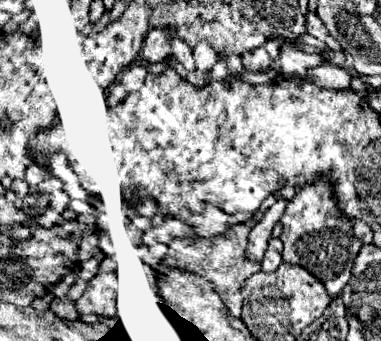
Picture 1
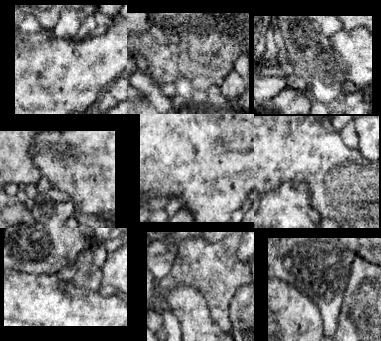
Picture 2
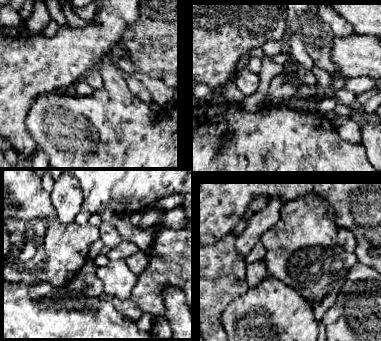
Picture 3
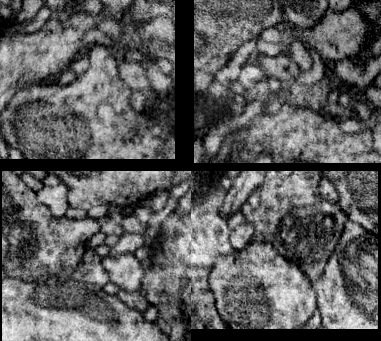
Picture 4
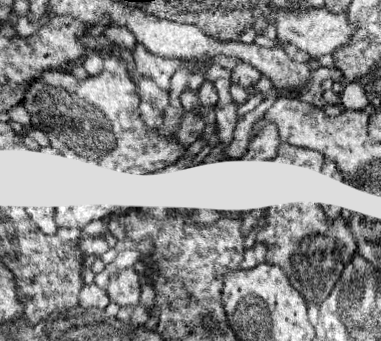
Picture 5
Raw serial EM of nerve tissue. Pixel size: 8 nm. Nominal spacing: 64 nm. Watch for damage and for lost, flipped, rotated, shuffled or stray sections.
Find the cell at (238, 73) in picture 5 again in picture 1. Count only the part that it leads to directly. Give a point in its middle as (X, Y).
(258, 61)

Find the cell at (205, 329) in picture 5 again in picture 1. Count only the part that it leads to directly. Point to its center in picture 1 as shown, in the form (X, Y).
(219, 259)

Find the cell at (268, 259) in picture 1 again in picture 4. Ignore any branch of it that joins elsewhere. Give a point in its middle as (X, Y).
(241, 236)

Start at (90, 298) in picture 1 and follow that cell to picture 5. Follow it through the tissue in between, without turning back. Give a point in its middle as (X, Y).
(124, 288)

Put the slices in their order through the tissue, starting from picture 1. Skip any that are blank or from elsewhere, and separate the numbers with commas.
1, 2, 3, 4, 5

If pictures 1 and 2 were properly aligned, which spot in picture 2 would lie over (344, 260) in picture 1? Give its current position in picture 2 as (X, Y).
(336, 277)

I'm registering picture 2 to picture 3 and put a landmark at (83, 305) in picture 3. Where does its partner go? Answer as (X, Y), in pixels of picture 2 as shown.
(86, 293)

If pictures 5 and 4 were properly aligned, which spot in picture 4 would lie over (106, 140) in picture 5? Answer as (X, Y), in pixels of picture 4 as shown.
(83, 142)

